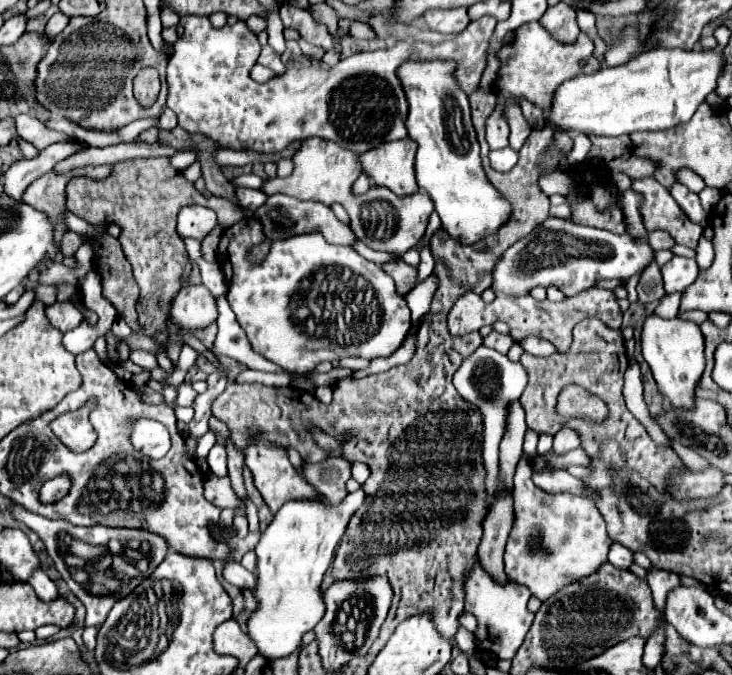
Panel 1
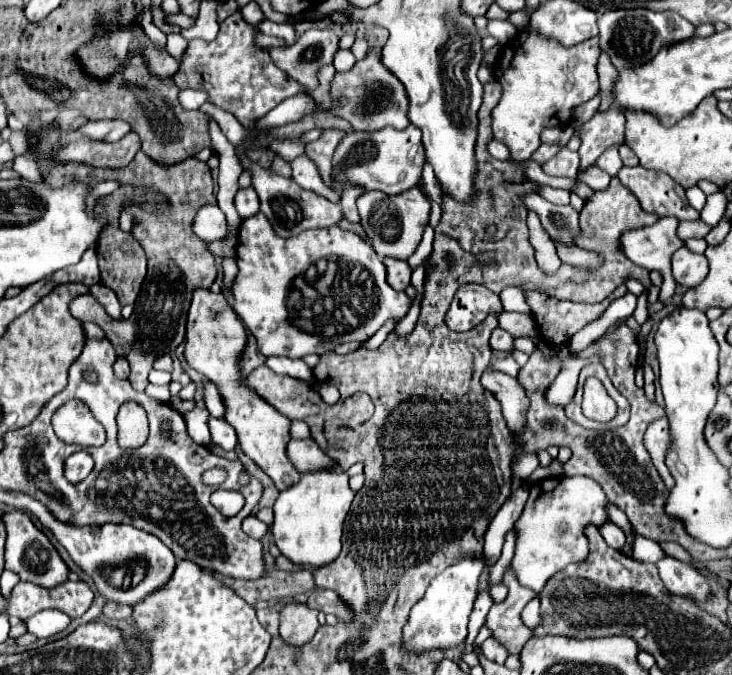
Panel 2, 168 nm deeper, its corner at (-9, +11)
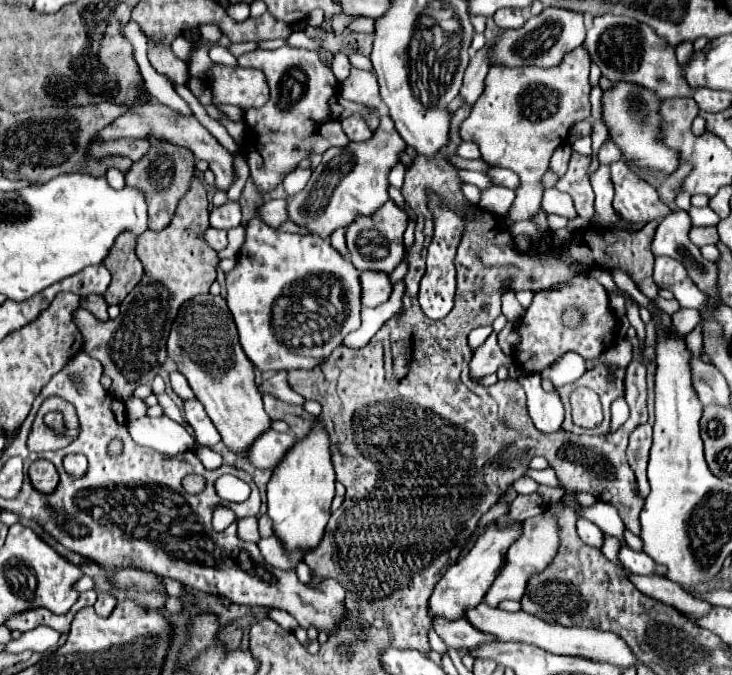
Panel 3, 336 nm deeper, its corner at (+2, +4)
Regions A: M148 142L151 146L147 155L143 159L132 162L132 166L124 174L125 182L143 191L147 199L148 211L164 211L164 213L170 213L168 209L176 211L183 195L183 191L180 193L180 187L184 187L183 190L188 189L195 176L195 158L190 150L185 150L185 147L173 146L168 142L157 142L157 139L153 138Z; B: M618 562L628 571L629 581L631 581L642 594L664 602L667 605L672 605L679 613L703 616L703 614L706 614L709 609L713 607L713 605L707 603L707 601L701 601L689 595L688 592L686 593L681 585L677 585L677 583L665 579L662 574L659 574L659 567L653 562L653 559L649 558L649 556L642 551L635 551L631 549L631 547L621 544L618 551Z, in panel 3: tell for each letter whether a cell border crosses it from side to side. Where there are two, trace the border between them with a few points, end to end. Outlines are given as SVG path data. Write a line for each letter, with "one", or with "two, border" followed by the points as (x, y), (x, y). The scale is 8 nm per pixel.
A: one
B: two, border (628, 572), (638, 575), (659, 574)

